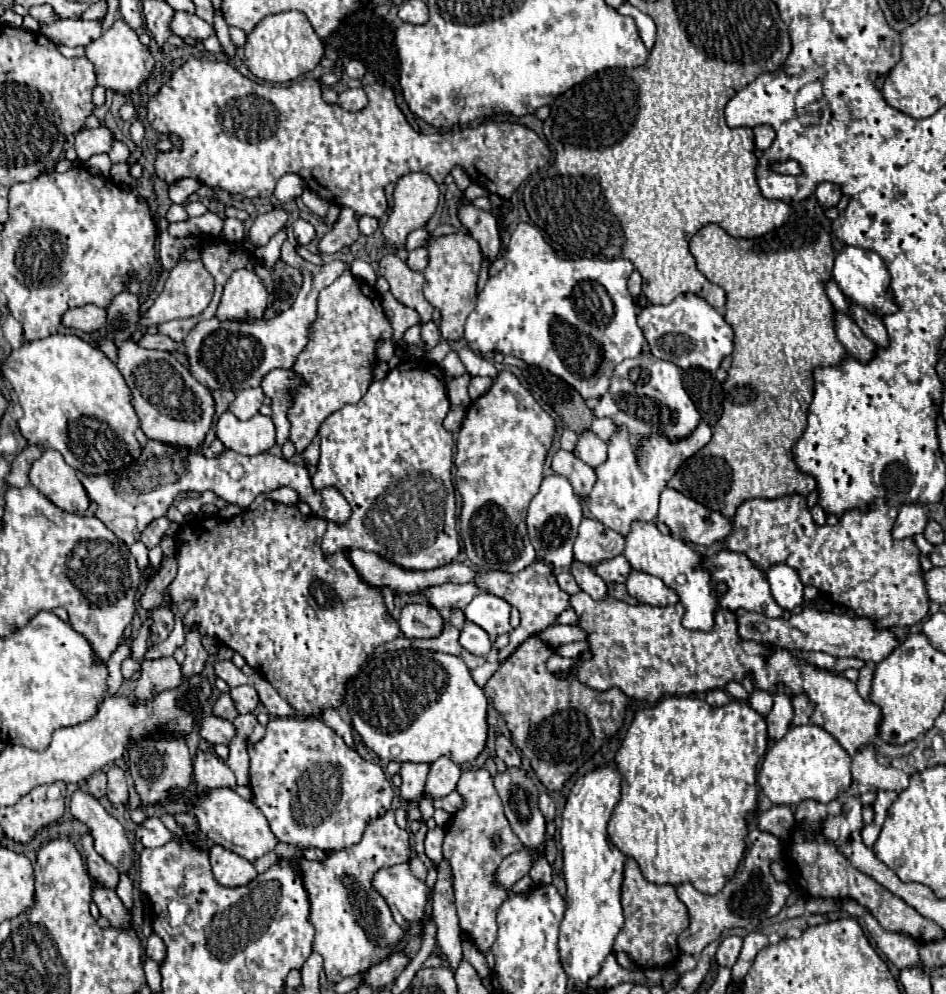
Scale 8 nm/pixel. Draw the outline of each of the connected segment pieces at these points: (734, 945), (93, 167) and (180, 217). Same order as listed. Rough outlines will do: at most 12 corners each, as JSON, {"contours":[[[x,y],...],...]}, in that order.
{"contours":[[[724,938],[716,962],[732,968],[742,950],[742,938]],[[108,154],[92,156],[86,162],[90,174],[108,176],[110,158]],[[172,204],[166,214],[169,223],[188,218],[185,206]]]}

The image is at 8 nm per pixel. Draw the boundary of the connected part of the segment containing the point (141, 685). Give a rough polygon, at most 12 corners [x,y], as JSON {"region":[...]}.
{"region":[[174,658],[142,660],[134,698],[138,704],[178,688]]}

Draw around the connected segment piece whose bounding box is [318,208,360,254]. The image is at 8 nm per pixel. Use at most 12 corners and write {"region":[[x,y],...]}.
{"region":[[342,208],[336,226],[320,240],[328,254],[352,246],[360,236],[354,212]]}

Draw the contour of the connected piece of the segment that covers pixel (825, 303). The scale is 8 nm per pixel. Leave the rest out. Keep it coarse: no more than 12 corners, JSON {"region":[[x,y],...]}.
{"region":[[812,218],[752,240],[706,224],[726,292],[728,400],[670,486],[726,518],[806,496],[792,446],[812,372],[846,350]]}

